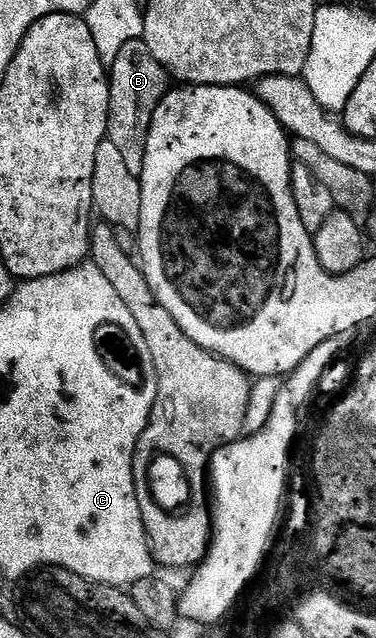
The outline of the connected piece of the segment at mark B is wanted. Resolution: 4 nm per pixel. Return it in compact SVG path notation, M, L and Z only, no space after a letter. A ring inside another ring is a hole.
M143 39L126 43L122 51L118 51L118 59L110 67L108 79L110 87L110 111L108 112L107 140L118 147L123 156L130 175L139 177L146 159L146 139L154 119L154 111L158 111L158 103L168 94L170 78L168 72L150 55L150 47L146 47Z

